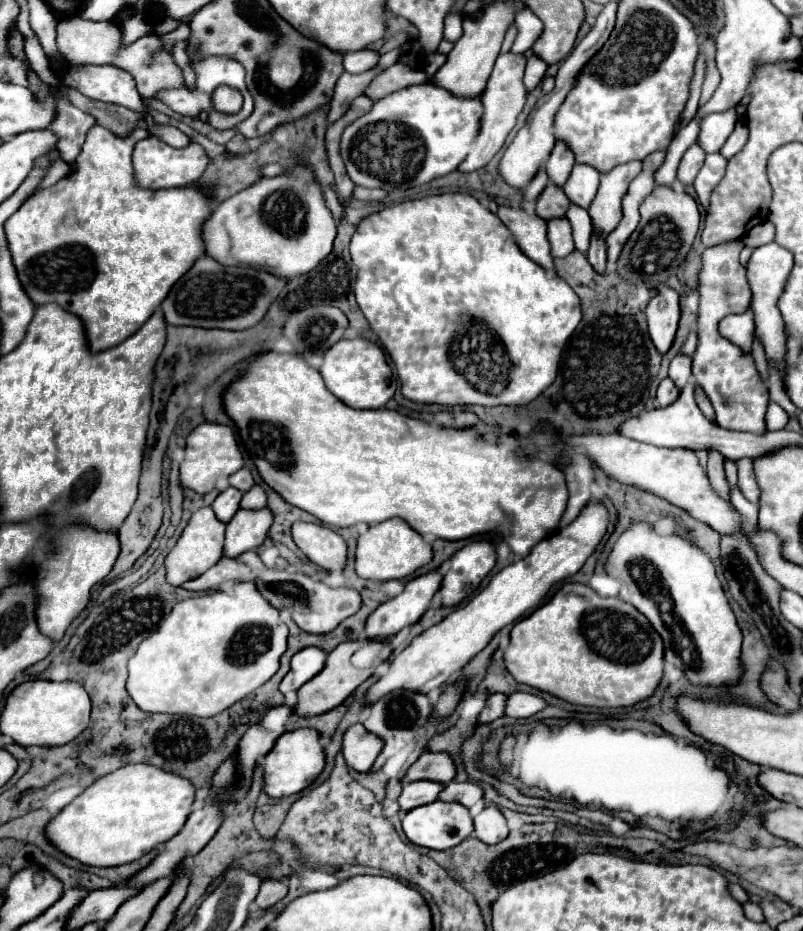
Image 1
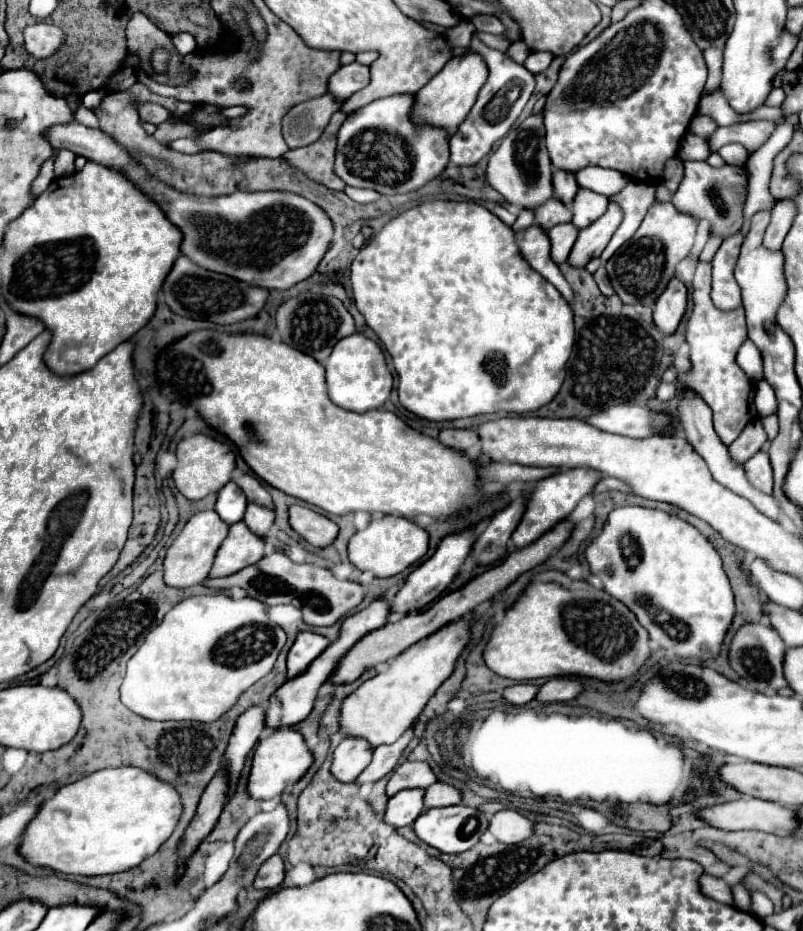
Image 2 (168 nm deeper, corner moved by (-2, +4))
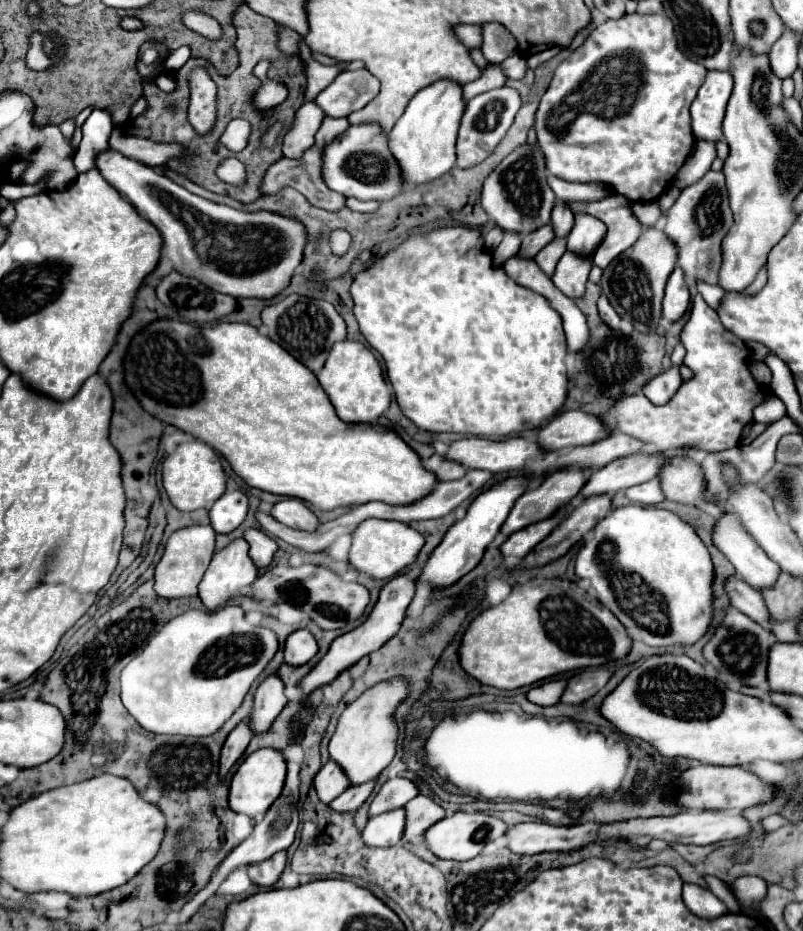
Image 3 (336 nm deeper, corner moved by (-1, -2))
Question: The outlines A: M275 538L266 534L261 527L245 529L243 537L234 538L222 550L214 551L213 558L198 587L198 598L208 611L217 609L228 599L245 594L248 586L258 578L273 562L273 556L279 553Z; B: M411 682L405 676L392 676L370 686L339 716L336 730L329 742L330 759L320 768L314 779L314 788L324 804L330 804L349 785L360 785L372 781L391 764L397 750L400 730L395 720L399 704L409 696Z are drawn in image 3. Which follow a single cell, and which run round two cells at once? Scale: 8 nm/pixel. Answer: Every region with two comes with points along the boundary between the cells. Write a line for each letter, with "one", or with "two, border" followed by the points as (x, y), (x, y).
A: two, border (243, 537), (249, 548), (248, 555), (262, 570)
B: two, border (330, 759), (343, 770), (350, 784)

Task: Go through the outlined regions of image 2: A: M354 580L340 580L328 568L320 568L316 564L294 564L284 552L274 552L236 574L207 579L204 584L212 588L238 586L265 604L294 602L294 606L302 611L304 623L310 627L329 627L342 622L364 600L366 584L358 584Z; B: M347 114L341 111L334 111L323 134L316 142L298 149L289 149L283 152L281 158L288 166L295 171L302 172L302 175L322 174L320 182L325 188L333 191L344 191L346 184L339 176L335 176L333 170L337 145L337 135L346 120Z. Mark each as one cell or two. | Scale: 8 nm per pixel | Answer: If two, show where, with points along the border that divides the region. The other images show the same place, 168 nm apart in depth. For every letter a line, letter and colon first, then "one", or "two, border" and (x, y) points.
A: one
B: one

